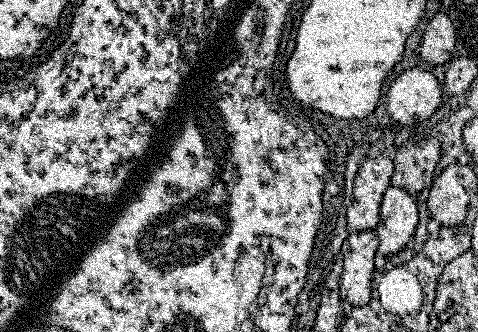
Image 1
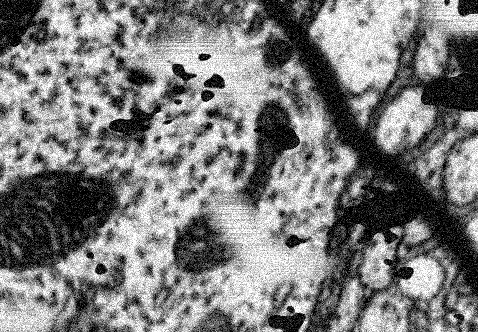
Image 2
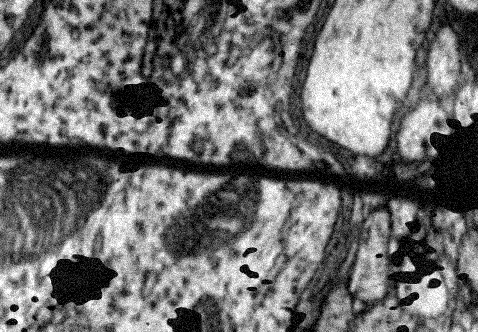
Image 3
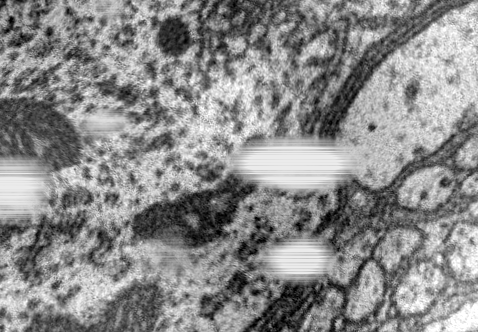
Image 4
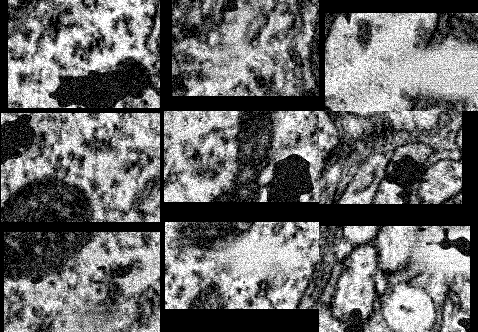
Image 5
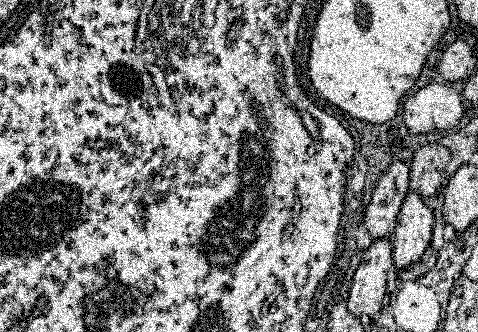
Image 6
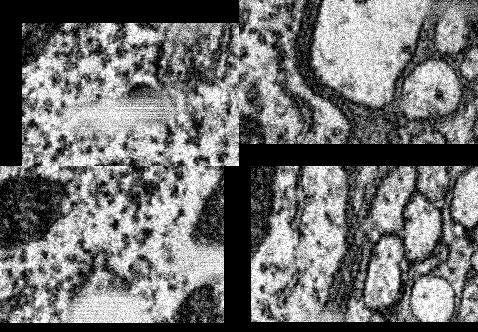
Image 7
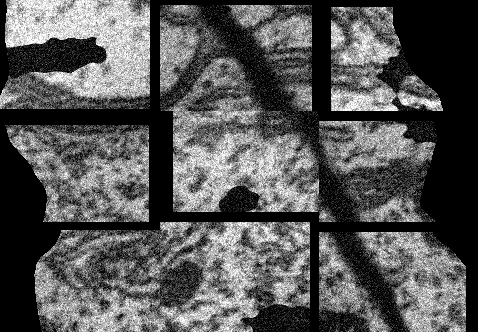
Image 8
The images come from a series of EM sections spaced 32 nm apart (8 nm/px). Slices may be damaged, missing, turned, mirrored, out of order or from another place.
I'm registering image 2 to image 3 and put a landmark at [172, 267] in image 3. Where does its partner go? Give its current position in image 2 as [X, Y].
[182, 280]

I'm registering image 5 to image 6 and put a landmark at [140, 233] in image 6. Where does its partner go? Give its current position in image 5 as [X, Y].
[144, 248]

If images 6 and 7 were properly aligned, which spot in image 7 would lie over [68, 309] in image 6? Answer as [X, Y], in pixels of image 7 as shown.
[54, 300]

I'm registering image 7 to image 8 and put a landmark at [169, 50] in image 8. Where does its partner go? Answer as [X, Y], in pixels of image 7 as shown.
[368, 74]

